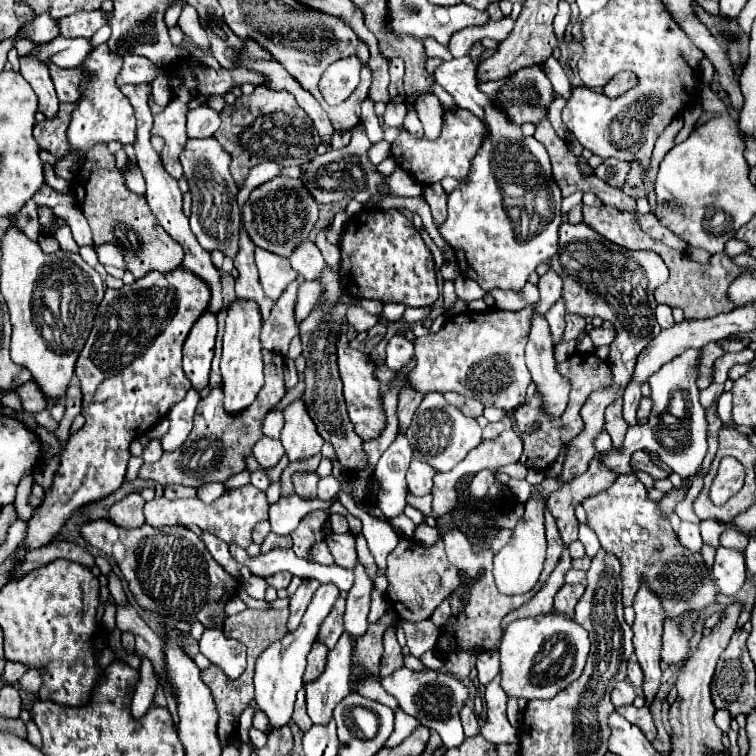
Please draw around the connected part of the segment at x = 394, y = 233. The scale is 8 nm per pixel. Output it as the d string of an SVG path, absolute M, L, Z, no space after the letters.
M365 209L355 215L341 239L341 287L357 299L401 303L405 307L429 307L439 297L435 261L413 223L397 209Z

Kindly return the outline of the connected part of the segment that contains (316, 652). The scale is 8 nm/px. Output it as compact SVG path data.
M317 639L313 643L313 649L309 651L309 659L307 659L307 669L305 669L305 675L303 675L303 681L313 681L317 679L317 675L321 675L323 667L325 667L325 659L327 659L327 647Z

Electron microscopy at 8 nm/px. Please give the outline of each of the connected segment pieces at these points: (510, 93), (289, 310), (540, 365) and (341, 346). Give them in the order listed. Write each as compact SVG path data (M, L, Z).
M533 65L519 69L493 99L505 107L515 123L537 123L537 119L545 115L543 107L553 101L553 87L545 71L539 65Z
M289 283L283 295L275 301L271 317L262 323L261 346L263 349L283 356L287 355L291 339L299 333L299 327L295 323L297 287L299 283Z
M529 305L533 309L531 319L531 331L525 345L525 363L531 371L531 377L537 385L537 391L543 397L545 411L555 417L561 417L561 413L567 407L567 395L569 395L569 381L565 377L557 375L555 371L555 359L553 359L553 339L549 325L545 319L537 313L535 305Z
M343 327L341 335L339 335L339 343L337 343L337 365L339 365L339 373L343 379L343 393L345 393L345 401L347 401L347 413L351 417L351 423L355 425L357 435L363 441L371 441L377 439L383 429L385 429L385 411L383 411L383 399L379 393L381 383L375 377L377 365L373 365L371 357L367 353L361 353L357 349L351 349L347 343L347 327Z

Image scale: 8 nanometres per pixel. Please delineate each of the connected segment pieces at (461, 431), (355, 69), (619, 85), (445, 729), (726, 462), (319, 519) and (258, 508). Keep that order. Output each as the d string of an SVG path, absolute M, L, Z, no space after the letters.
M431 391L423 397L421 405L417 407L417 413L411 419L411 425L407 427L407 439L413 449L413 459L429 463L435 471L453 469L459 461L467 457L467 453L473 447L477 447L483 441L477 419L463 415L457 407L445 401L443 393L437 391Z
M347 57L335 61L321 77L321 93L329 105L343 103L359 85L363 61L357 57Z
M621 71L621 73L617 73L615 77L611 77L611 79L605 83L603 93L613 99L613 97L619 97L621 93L625 93L625 91L627 91L629 87L633 87L633 85L637 85L637 77L635 77L631 71Z
M401 667L401 669L393 671L391 675L383 677L381 685L397 697L399 707L407 715L415 717L423 727L437 731L447 749L459 747L463 743L465 735L463 735L459 713L469 699L469 691L467 691L467 687L463 685L461 679L457 679L451 673L437 673L437 671L431 671L431 669L411 671L407 667Z
M725 457L719 465L717 477L711 485L711 501L715 505L723 505L727 499L735 495L743 487L745 469L737 459Z
M311 511L309 515L305 515L305 519L301 519L299 527L291 533L295 555L309 559L311 545L325 537L321 531L321 527L325 527L325 517L327 517L325 511Z
M245 485L241 489L231 489L225 491L217 501L213 501L211 505L205 505L199 499L177 499L177 501L167 501L165 497L153 499L145 503L145 519L149 525L153 527L163 527L163 525L177 525L179 523L191 523L197 525L203 531L209 531L213 535L217 535L219 539L223 539L225 543L235 543L239 547L247 547L251 545L251 533L255 529L255 525L267 517L269 511L269 503L263 491L255 489L253 485Z

